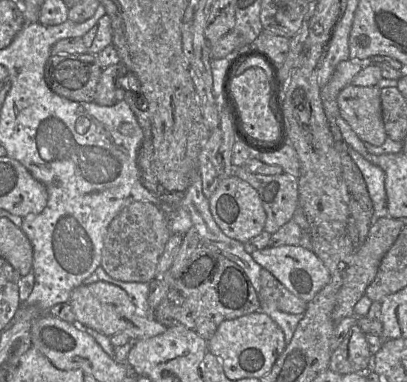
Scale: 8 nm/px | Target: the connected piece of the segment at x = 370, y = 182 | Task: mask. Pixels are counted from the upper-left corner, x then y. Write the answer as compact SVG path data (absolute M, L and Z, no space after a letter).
M348 148L348 153L361 171L367 185L374 211L380 211L386 207L385 173L377 165L366 160L353 148Z

